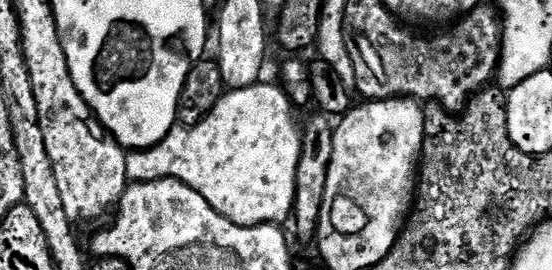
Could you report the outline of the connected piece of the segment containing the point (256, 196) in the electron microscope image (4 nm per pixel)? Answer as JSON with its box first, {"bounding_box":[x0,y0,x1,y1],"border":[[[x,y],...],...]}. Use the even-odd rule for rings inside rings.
{"bounding_box":[127,83,302,226],"border":[[[266,83],[227,91],[196,126],[176,126],[155,148],[127,151],[127,181],[143,184],[149,180],[179,180],[196,190],[212,210],[244,226],[281,225],[282,220],[289,221],[294,211],[296,166],[300,162],[302,133],[298,128],[282,128],[282,120],[288,119],[292,113],[292,105],[277,83]]]}

